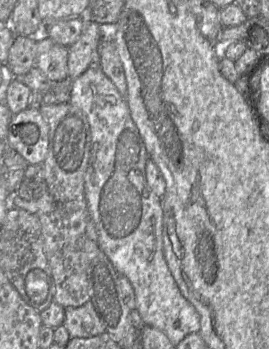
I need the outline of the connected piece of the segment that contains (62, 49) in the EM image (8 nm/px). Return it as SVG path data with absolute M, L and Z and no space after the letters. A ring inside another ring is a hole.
M48 36L37 41L35 67L50 80L59 82L68 77L68 47L56 43Z

